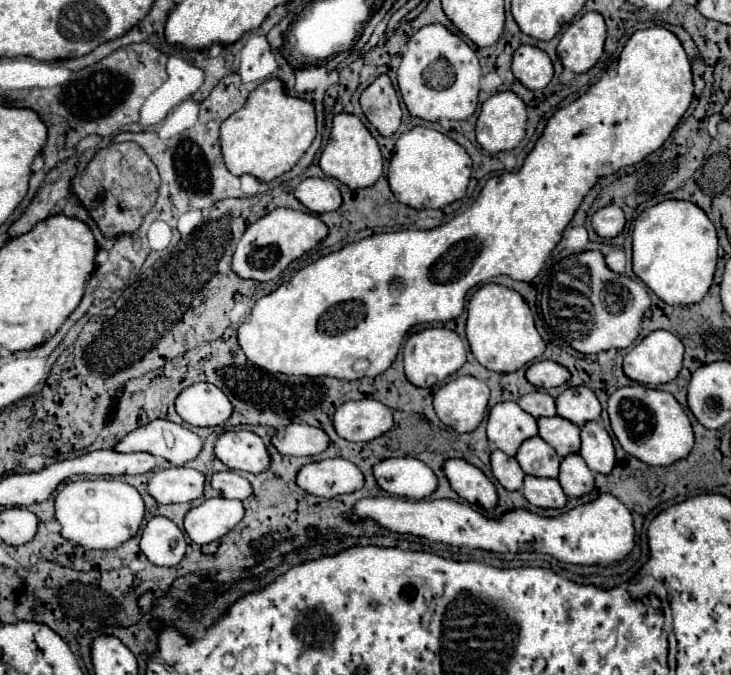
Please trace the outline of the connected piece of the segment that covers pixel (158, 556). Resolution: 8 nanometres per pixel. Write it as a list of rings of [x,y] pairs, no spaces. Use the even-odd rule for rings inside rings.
[[[153,517],[141,535],[141,551],[159,567],[175,567],[185,555],[185,537],[167,517]]]

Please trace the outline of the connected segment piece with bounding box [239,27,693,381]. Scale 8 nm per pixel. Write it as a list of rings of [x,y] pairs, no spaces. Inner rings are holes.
[[[665,27],[635,31],[619,55],[617,69],[617,77],[601,79],[583,97],[559,109],[549,119],[523,167],[517,173],[511,171],[501,177],[491,177],[465,213],[429,231],[379,233],[345,245],[341,251],[323,255],[319,261],[301,269],[289,283],[261,297],[249,321],[239,327],[239,345],[245,355],[271,373],[325,375],[347,381],[377,377],[391,367],[405,335],[415,325],[445,323],[459,317],[471,287],[495,275],[509,275],[515,281],[533,281],[553,247],[561,241],[563,229],[573,219],[597,177],[613,175],[657,151],[691,105],[691,65],[679,39]],[[431,273],[447,273],[447,283],[431,281]],[[357,359],[369,359],[371,367],[367,371],[353,371]]]

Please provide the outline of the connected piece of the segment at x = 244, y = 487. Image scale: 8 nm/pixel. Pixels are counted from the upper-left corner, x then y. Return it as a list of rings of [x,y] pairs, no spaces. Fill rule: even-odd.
[[[237,471],[215,473],[213,479],[211,479],[211,485],[213,485],[213,489],[217,489],[227,499],[243,501],[253,493],[251,483],[245,477],[241,477]]]

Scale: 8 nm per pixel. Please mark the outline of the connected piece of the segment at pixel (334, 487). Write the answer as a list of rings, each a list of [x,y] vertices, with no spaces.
[[[341,457],[305,465],[297,475],[297,485],[303,491],[325,499],[359,491],[363,483],[365,477],[359,471],[359,467]]]

